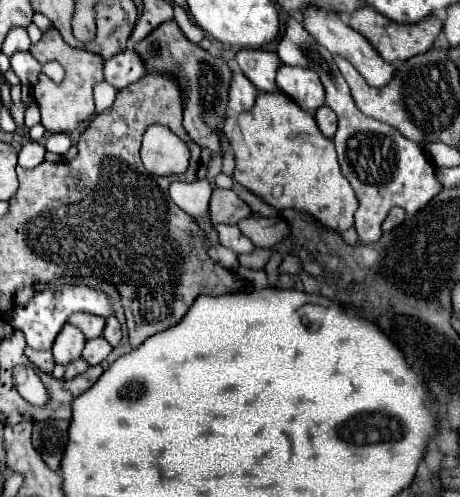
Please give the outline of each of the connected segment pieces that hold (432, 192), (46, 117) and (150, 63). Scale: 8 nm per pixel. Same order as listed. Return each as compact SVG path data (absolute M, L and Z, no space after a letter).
M289 18L285 36L279 40L277 54L283 64L313 68L321 76L321 82L325 86L325 102L337 114L337 134L333 142L337 148L341 172L353 186L359 200L359 208L355 212L359 244L373 244L377 238L381 238L381 224L393 206L403 206L409 214L415 214L441 192L443 186L437 182L435 168L429 164L423 148L419 150L415 142L409 142L395 128L365 116L355 106L351 90L343 74L337 70L331 52L317 44L315 38L295 18Z
M49 28L43 38L31 46L31 54L39 64L47 64L57 60L65 68L65 78L63 82L55 84L49 76L43 72L39 74L39 80L33 86L33 98L41 110L41 124L49 132L73 132L81 120L89 118L95 112L95 102L93 102L93 84L103 80L103 58L97 54L91 54L87 50L71 48L65 44L57 28Z
M165 22L163 26L155 28L147 38L133 44L133 50L145 62L149 74L167 74L177 80L183 96L183 128L195 144L211 148L213 156L217 156L219 128L229 112L229 86L233 80L233 72L227 62L189 42L179 30L177 22Z

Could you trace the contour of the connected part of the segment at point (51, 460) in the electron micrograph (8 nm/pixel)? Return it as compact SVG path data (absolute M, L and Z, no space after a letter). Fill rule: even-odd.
M47 420L33 424L33 446L51 470L59 470L59 462L67 444L69 420Z

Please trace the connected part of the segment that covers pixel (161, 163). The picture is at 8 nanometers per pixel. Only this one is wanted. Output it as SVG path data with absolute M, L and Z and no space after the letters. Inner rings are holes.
M153 124L143 136L141 160L147 172L155 176L185 174L189 168L189 148L167 126Z

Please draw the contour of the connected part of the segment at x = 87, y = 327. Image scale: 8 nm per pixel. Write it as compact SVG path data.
M75 312L69 316L69 322L77 326L81 332L85 332L87 338L97 338L103 334L105 328L105 318L89 314L89 312Z

